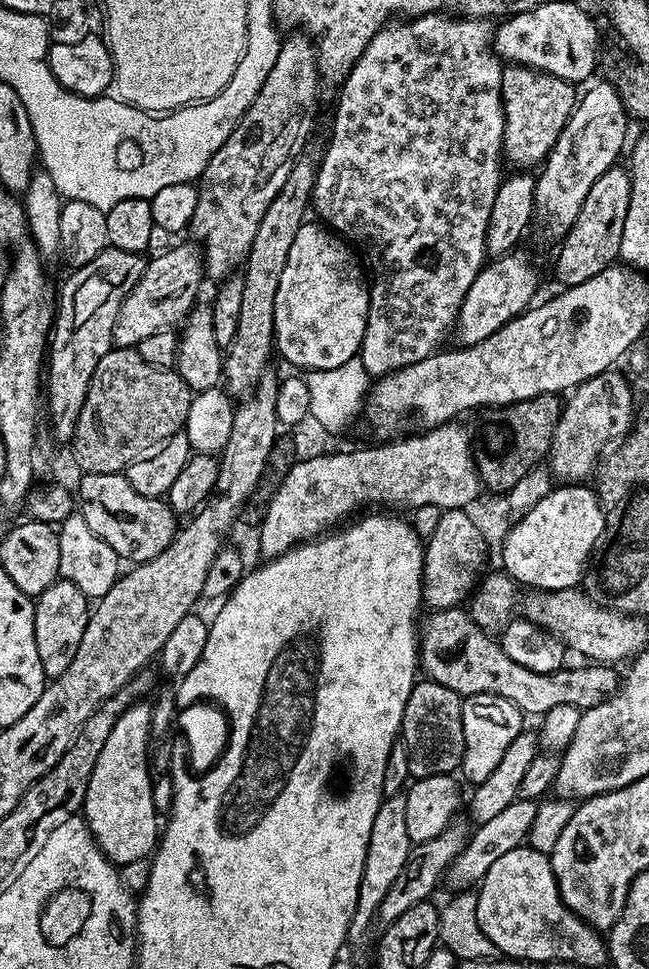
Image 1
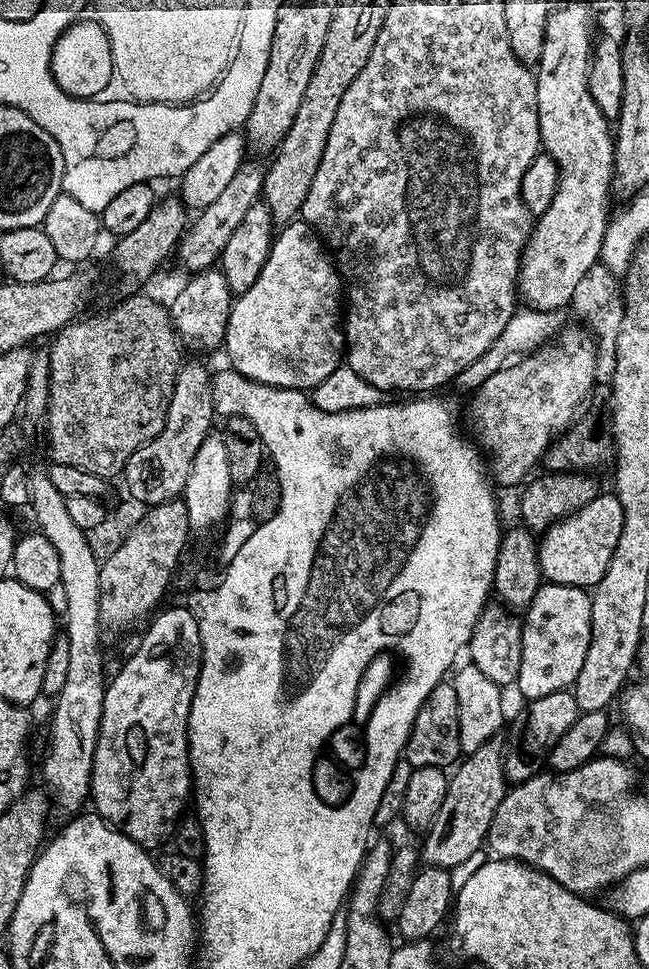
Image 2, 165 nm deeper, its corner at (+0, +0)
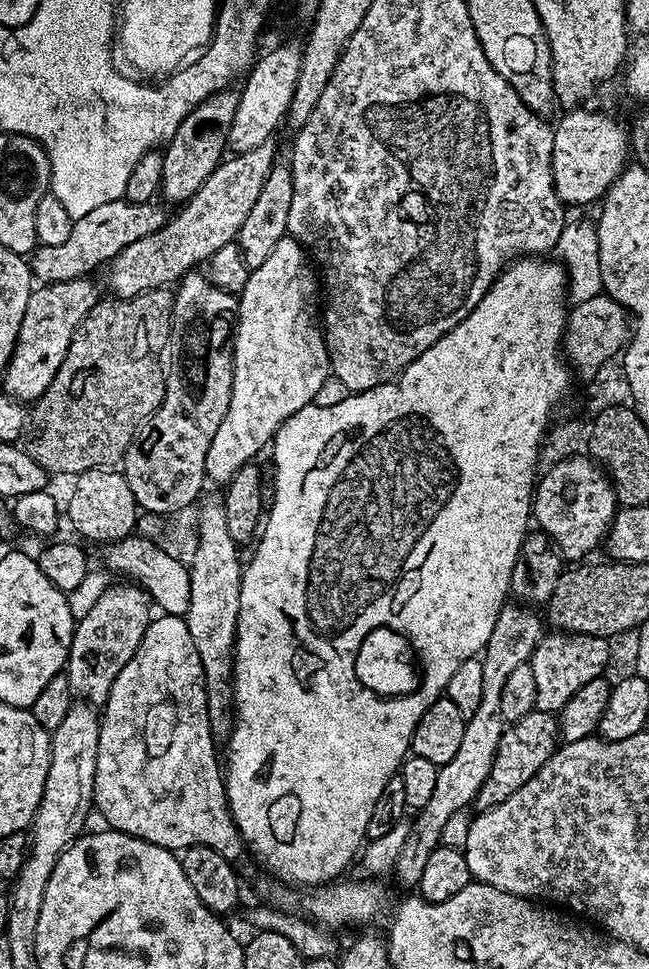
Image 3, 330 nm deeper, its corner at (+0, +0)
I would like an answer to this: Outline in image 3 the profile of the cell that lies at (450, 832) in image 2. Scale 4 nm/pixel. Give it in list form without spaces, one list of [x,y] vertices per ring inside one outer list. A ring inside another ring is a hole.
[[[531,711],[505,727],[502,738],[498,742],[498,750],[494,754],[494,762],[490,766],[490,774],[486,782],[482,782],[482,790],[476,795],[474,804],[477,809],[492,808],[502,802],[510,794],[522,790],[534,774],[552,757],[558,747],[558,720],[553,713]]]

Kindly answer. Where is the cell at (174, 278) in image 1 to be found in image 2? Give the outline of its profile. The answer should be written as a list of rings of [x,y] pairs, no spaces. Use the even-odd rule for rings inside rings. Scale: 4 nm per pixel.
[[[252,158],[245,159],[244,165],[234,174],[234,179],[222,190],[222,195],[216,201],[210,202],[210,206],[199,209],[194,219],[185,228],[178,245],[178,257],[188,267],[189,273],[200,272],[204,268],[211,268],[217,263],[226,250],[226,241],[234,229],[242,222],[242,217],[249,212],[250,206],[254,206],[261,199],[264,190],[265,165],[259,164]]]

